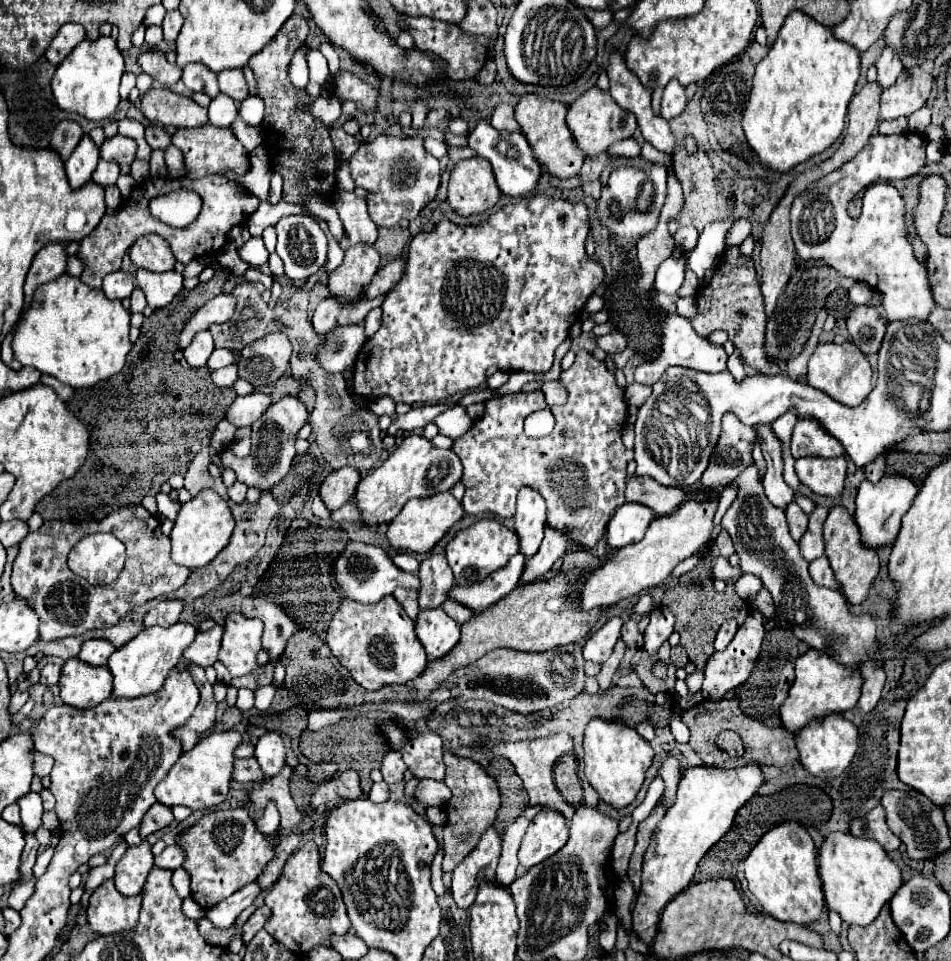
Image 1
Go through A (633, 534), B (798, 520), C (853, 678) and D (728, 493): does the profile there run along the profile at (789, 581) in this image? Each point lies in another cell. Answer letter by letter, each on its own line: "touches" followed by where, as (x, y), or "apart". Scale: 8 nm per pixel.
A: apart
B: touches (788, 528)
C: touches (833, 657)
D: touches (730, 503)

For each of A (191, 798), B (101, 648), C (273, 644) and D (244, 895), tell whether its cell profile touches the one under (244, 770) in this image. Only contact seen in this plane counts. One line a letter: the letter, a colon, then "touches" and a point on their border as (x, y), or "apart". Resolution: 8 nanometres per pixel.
A: touches (232, 769)
B: apart
C: apart
D: apart

